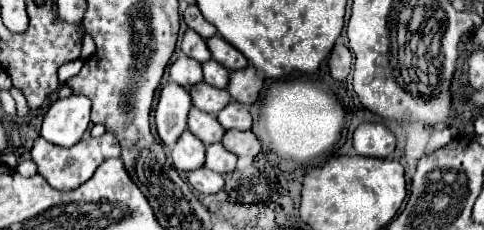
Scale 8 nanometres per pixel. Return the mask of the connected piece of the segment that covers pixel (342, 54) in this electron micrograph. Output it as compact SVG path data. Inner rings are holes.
M341 41L335 43L335 47L331 51L329 69L331 69L331 77L337 81L343 81L351 71L351 53Z

